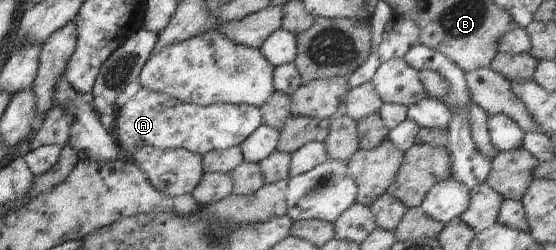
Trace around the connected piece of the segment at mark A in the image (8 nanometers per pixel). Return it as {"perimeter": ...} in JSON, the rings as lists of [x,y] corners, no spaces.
{"perimeter":[[[141,88],[116,112],[113,130],[126,158],[131,158],[142,146],[161,150],[186,148],[193,154],[204,155],[209,151],[223,152],[240,144],[263,125],[258,107],[247,104],[211,104],[197,106],[181,102],[163,92]]]}

